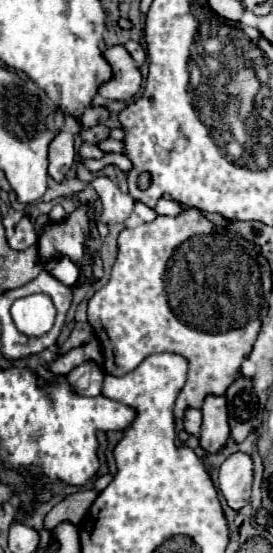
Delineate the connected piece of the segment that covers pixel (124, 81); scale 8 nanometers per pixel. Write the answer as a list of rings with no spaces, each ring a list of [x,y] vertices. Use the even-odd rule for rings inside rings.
[[[111,46],[103,52],[103,58],[109,62],[111,66],[111,80],[103,82],[99,86],[99,94],[107,100],[129,100],[137,94],[137,90],[141,88],[141,72],[135,66],[133,58],[129,56],[129,52],[123,46]]]

